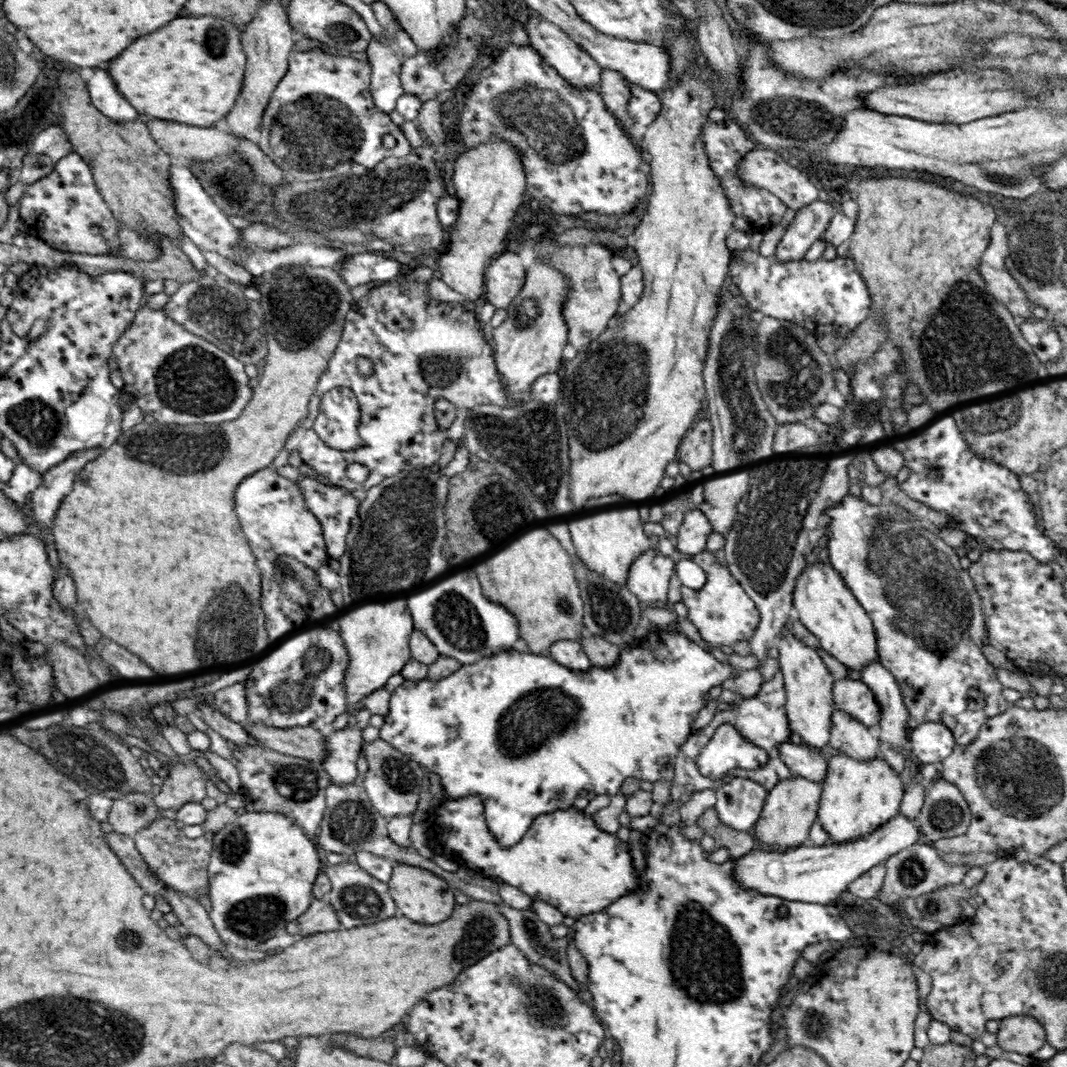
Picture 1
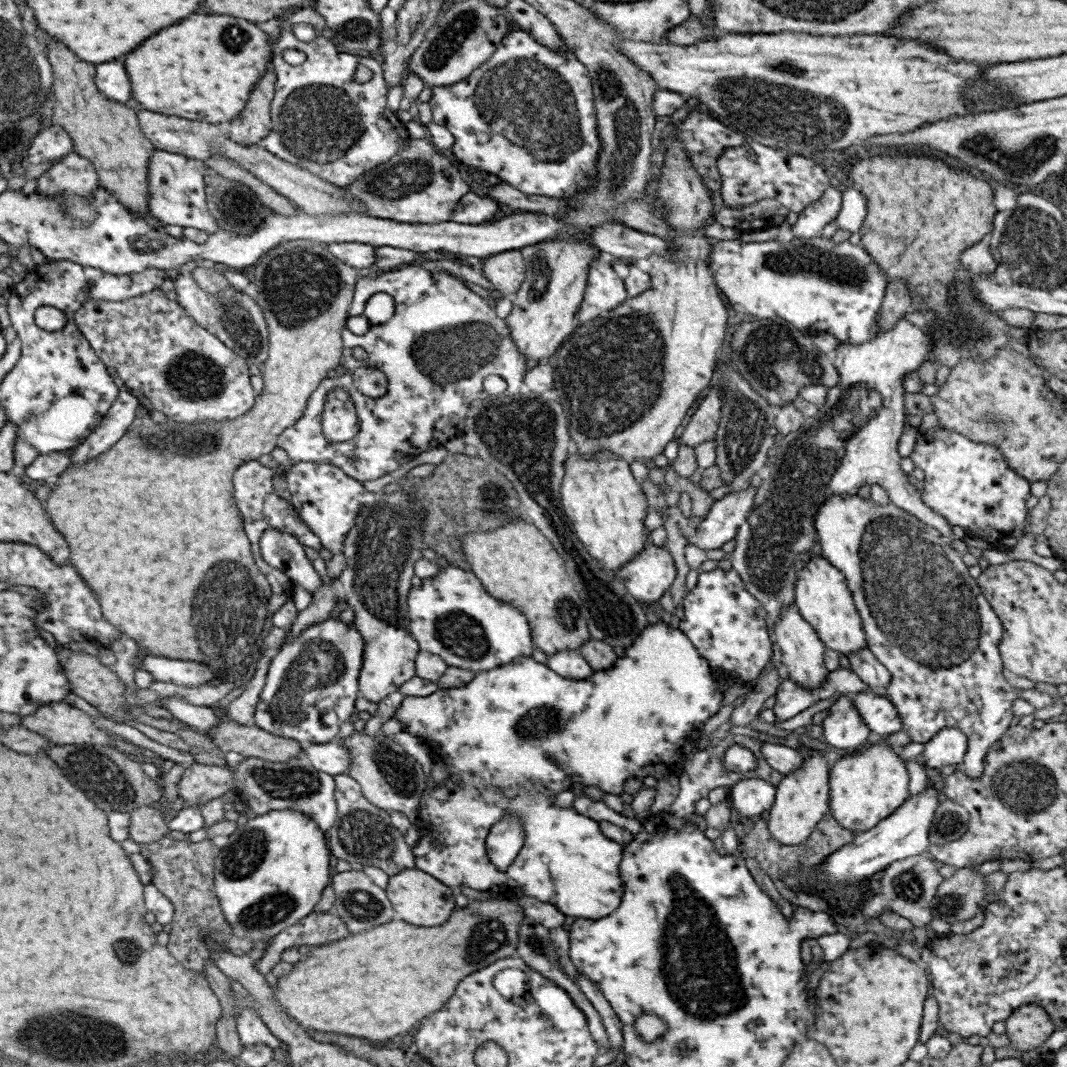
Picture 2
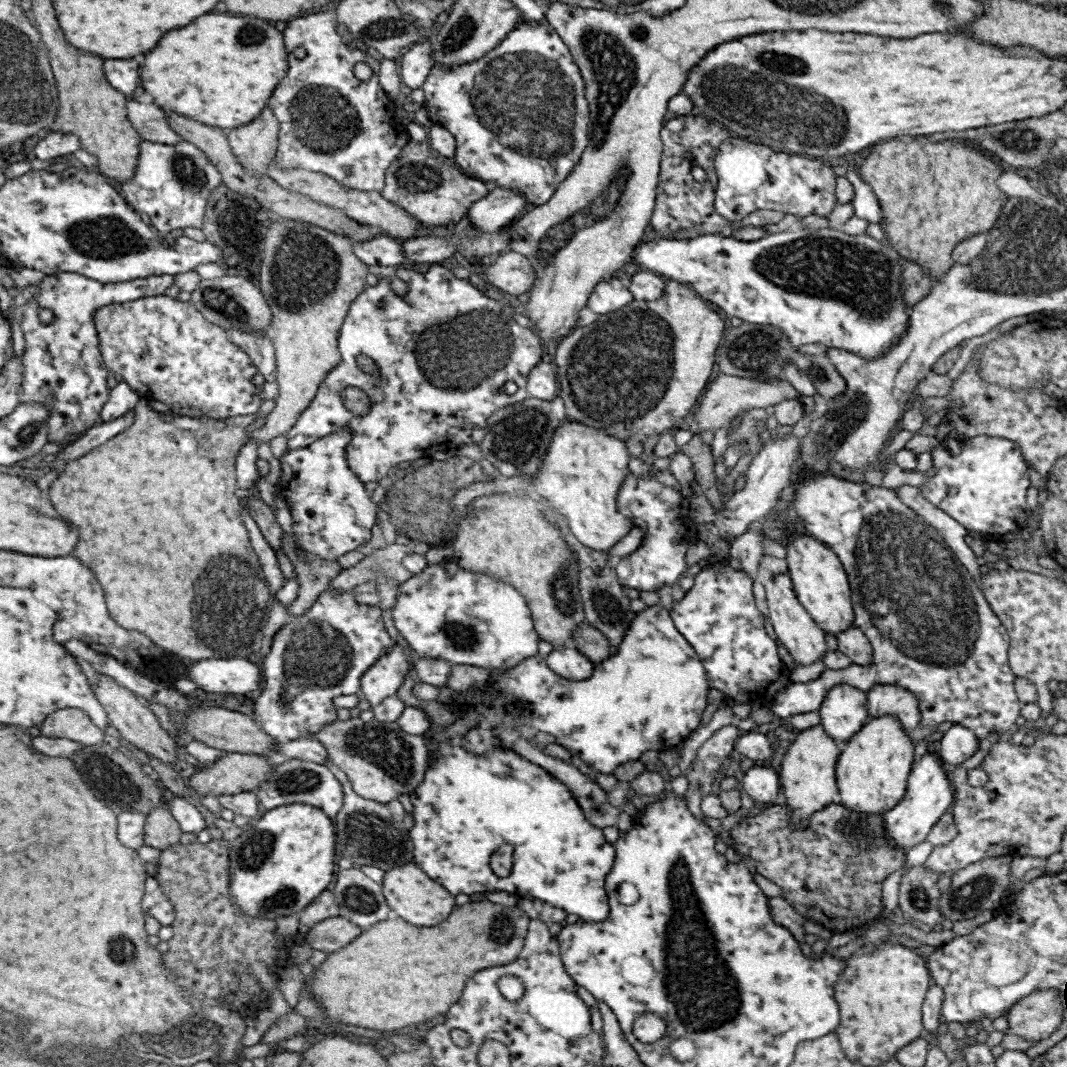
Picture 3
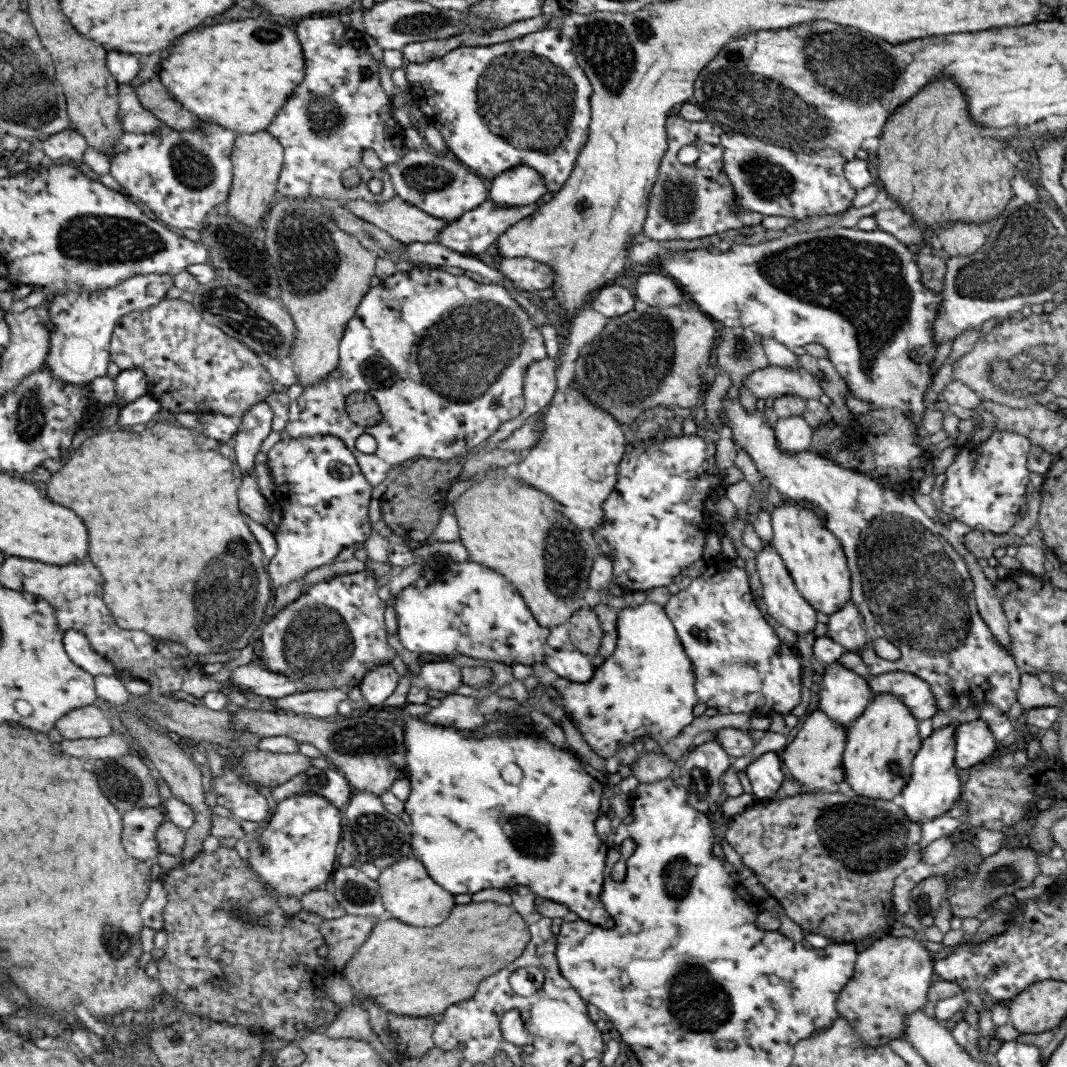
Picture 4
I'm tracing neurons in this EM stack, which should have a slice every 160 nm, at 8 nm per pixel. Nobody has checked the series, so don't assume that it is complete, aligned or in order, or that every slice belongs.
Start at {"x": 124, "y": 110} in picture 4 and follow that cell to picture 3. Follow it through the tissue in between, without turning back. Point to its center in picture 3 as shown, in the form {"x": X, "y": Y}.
{"x": 151, "y": 124}

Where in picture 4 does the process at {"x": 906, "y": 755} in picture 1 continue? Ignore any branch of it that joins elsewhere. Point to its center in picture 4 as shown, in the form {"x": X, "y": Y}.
{"x": 846, "y": 627}

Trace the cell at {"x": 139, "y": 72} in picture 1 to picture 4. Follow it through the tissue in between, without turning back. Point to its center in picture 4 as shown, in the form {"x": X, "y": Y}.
{"x": 237, "y": 74}

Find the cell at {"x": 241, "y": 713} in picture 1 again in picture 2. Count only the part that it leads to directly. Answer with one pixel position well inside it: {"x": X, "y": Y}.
{"x": 241, "y": 710}

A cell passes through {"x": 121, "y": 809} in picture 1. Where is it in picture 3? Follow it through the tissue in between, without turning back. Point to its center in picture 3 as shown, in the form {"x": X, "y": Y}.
{"x": 162, "y": 831}

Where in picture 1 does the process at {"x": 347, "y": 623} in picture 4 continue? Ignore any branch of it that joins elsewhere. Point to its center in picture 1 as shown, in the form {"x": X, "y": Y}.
{"x": 302, "y": 685}

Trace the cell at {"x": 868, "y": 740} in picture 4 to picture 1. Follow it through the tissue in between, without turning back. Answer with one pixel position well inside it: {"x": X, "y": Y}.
{"x": 856, "y": 796}

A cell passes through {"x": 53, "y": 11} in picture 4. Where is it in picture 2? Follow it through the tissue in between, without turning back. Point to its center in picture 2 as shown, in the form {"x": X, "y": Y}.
{"x": 108, "y": 133}

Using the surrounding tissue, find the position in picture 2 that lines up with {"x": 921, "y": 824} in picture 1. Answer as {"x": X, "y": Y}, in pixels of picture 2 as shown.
{"x": 923, "y": 829}

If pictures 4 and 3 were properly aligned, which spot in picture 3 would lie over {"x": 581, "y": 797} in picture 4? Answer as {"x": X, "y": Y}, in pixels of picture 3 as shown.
{"x": 581, "y": 797}

